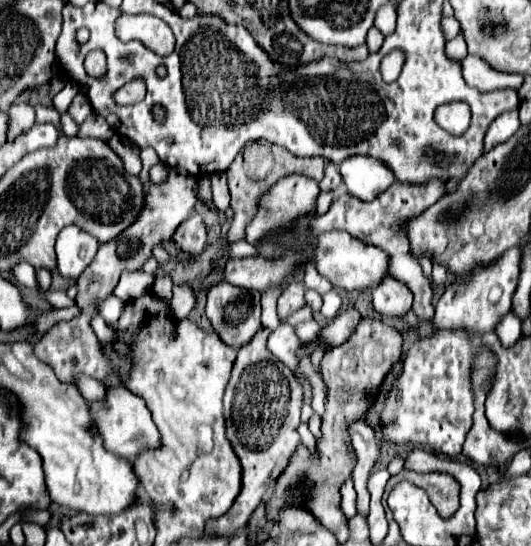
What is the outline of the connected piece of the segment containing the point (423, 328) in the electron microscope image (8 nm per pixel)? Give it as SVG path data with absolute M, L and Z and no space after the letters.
M430 181L424 185L412 185L412 183L392 183L384 193L380 193L374 201L364 203L358 201L356 197L350 197L348 193L342 193L340 197L334 199L332 207L328 209L326 215L318 215L312 219L312 229L314 237L316 233L332 231L332 229L342 229L348 231L352 237L360 239L362 243L380 247L390 255L390 265L388 265L388 275L402 281L408 285L408 289L414 293L414 313L422 319L418 333L426 335L434 331L434 325L430 325L430 317L434 315L434 305L432 305L432 281L422 273L422 267L418 265L418 259L410 253L410 241L406 235L406 225L410 219L418 217L424 213L430 205L434 205L440 197L444 195L444 183L442 181Z

